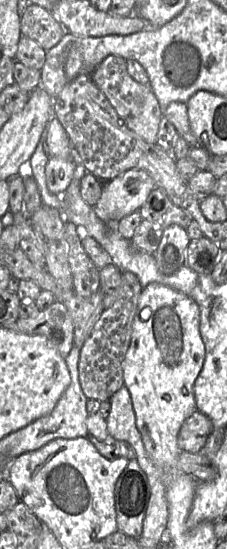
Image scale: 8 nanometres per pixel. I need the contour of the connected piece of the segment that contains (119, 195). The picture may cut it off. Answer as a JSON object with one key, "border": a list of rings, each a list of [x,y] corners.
{"border":[[[129,169],[102,184],[101,195],[92,209],[105,223],[117,223],[138,211],[156,187],[150,174],[142,169]]]}

